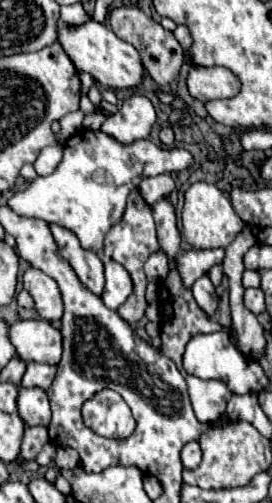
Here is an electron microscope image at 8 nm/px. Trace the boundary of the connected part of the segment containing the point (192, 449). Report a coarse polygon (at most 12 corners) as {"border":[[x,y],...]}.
{"border":[[198,441],[187,443],[181,450],[184,468],[200,464],[202,452]]}

